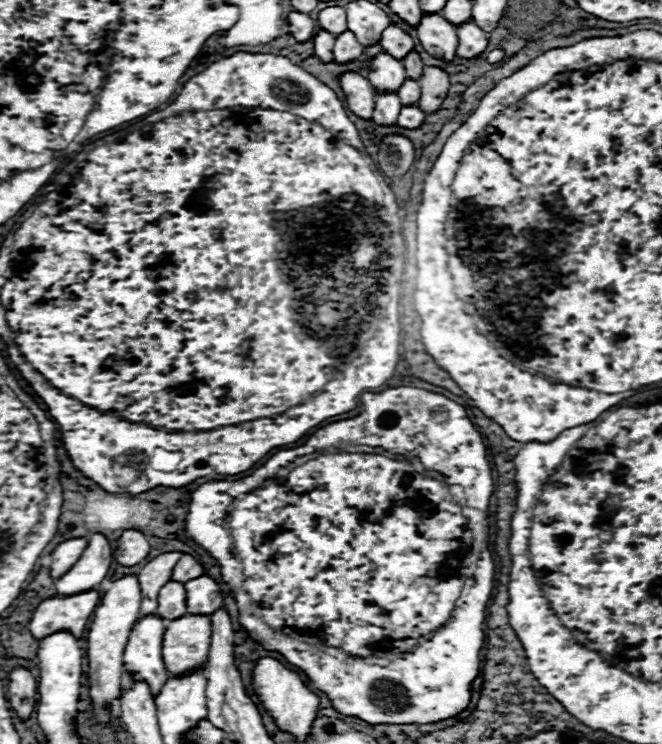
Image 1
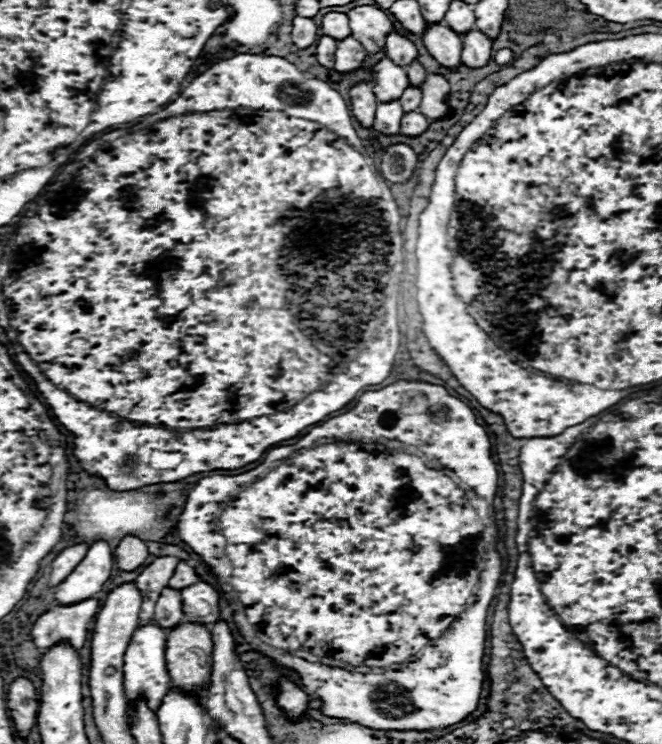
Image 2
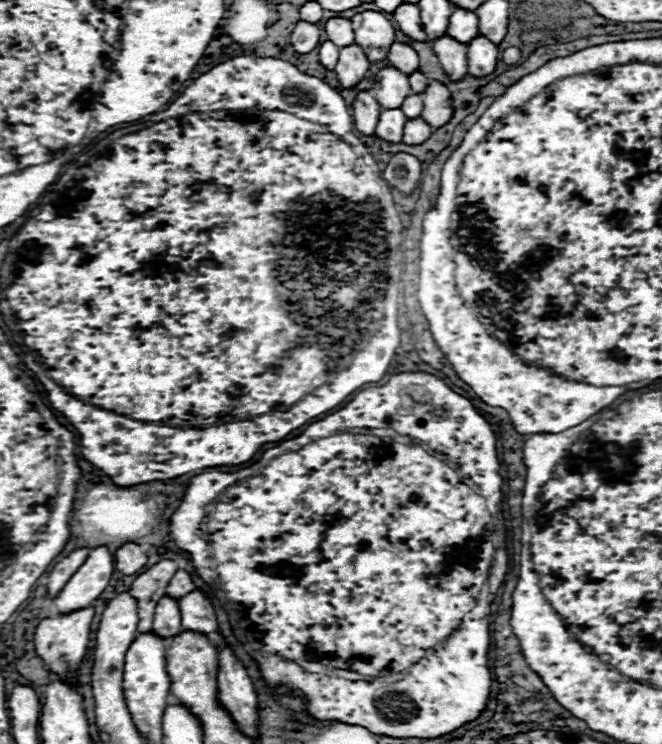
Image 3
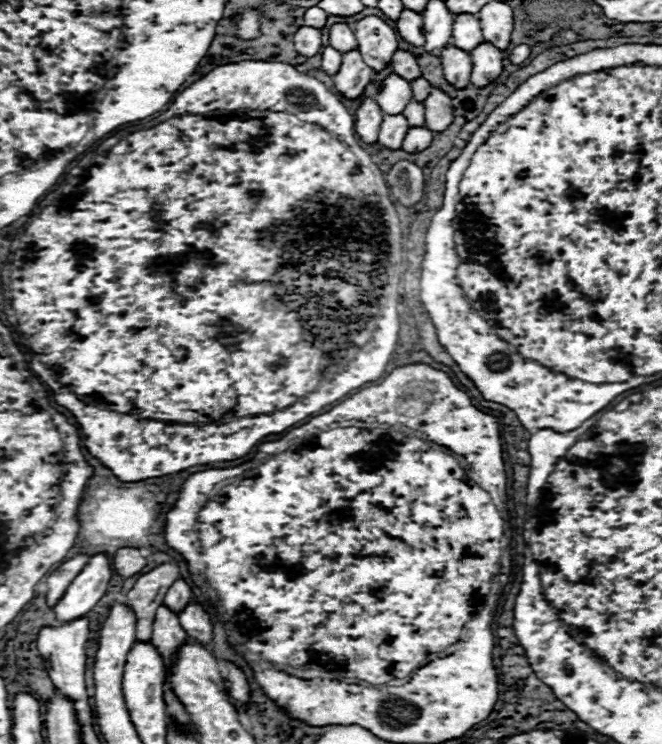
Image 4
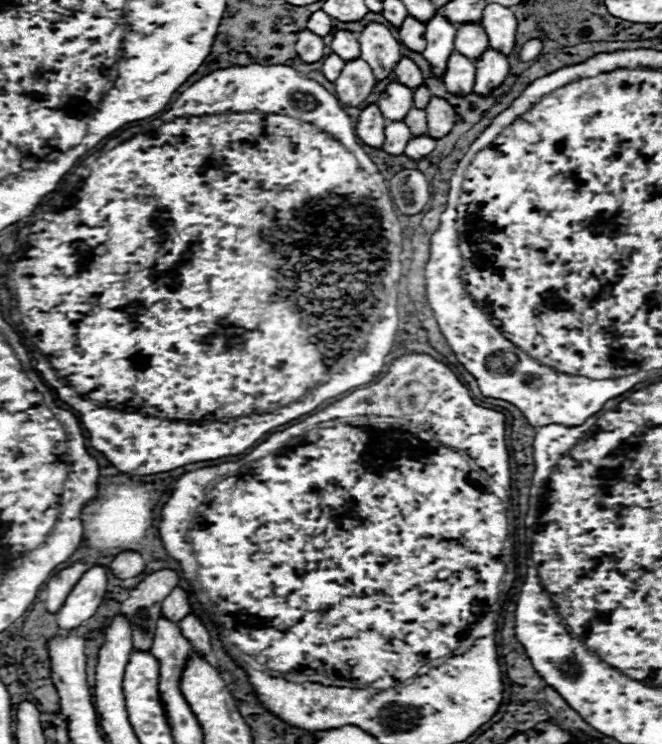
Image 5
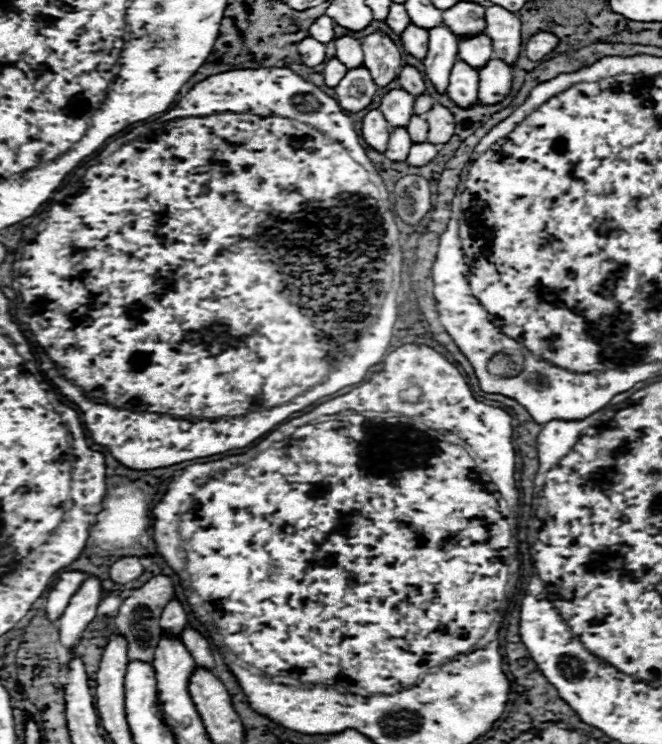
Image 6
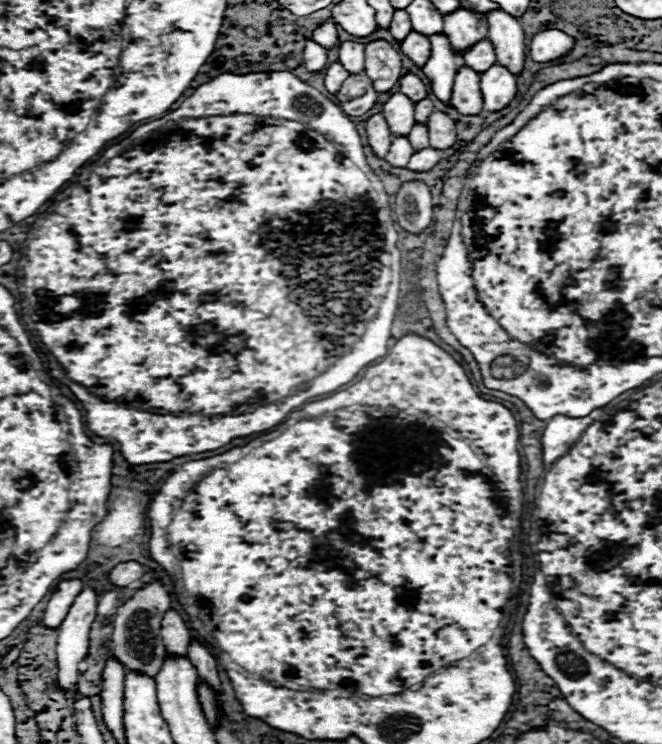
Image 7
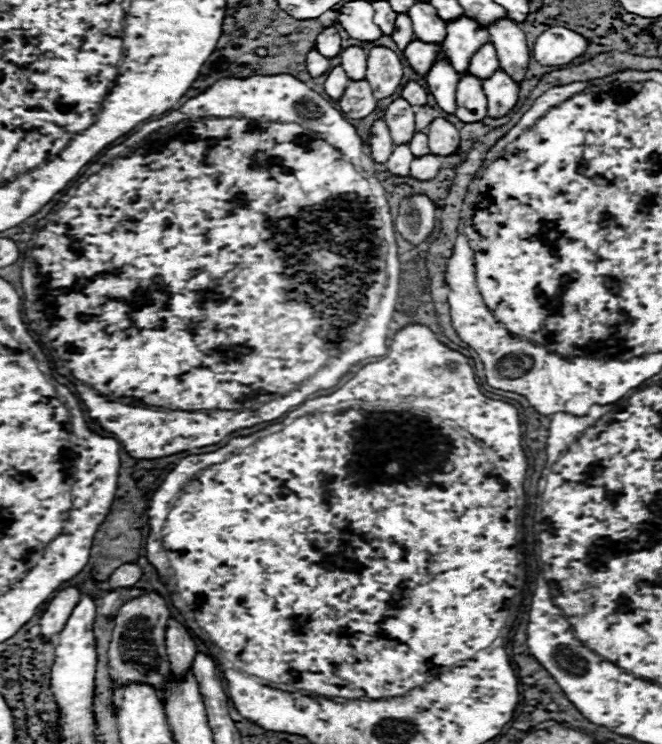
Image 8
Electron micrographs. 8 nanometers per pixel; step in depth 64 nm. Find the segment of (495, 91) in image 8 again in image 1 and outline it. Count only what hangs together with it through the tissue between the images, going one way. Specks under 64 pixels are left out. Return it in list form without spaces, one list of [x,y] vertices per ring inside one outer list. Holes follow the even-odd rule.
[[[474,22],[458,26],[458,36],[460,36],[460,44],[458,44],[460,58],[474,60],[484,54],[486,46],[488,46],[488,34],[482,32]]]

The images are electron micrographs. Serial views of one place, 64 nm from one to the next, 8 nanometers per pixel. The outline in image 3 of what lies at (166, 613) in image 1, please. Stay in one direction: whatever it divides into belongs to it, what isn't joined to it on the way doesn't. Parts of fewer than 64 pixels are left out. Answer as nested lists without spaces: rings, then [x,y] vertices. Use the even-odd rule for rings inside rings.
[[[164,596],[162,602],[158,602],[156,614],[154,614],[152,632],[158,634],[158,636],[164,638],[164,640],[170,640],[170,638],[174,638],[176,634],[182,632],[178,602],[174,602],[174,600],[168,598],[168,596]]]

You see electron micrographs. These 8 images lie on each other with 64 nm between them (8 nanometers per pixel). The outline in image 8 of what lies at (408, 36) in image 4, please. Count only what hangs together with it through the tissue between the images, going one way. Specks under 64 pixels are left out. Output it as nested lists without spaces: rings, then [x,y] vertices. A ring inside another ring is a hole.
[[[414,40],[406,50],[404,50],[404,58],[408,60],[410,68],[418,74],[418,76],[426,76],[432,68],[432,64],[436,62],[438,58],[438,50],[436,46],[430,46],[430,44],[424,44],[424,42],[418,42]]]

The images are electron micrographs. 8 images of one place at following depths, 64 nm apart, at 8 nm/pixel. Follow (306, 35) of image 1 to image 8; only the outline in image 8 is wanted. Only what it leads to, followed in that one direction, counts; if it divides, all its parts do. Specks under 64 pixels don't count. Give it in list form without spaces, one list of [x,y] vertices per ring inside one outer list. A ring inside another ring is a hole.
[[[312,50],[306,58],[306,70],[312,78],[318,78],[330,70],[330,60],[326,56],[322,56],[318,50]]]

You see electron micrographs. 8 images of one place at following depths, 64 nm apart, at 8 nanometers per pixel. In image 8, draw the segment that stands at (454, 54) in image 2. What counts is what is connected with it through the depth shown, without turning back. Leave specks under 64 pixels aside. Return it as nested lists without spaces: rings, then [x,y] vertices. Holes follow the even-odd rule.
[[[472,74],[460,76],[456,98],[458,98],[456,116],[462,122],[472,124],[472,122],[480,122],[486,118],[488,102],[486,102],[486,94],[482,90],[482,82],[478,78],[474,78]]]

